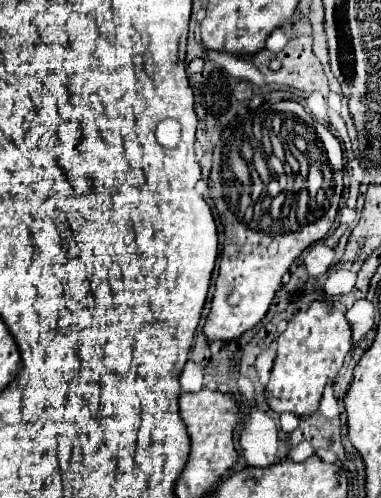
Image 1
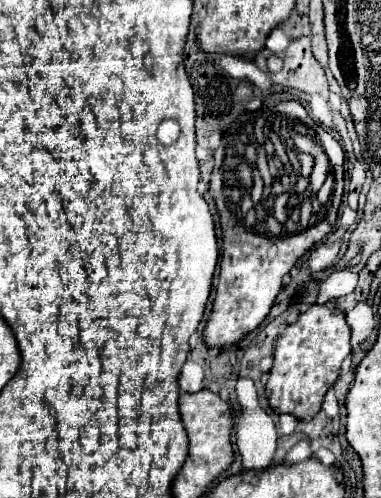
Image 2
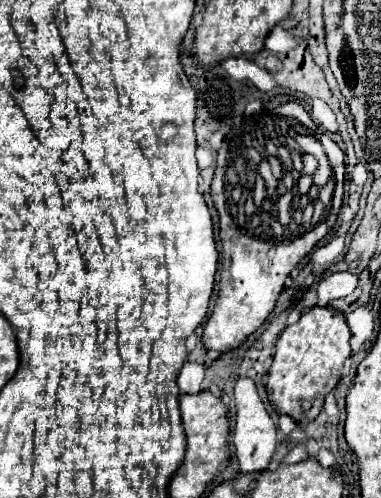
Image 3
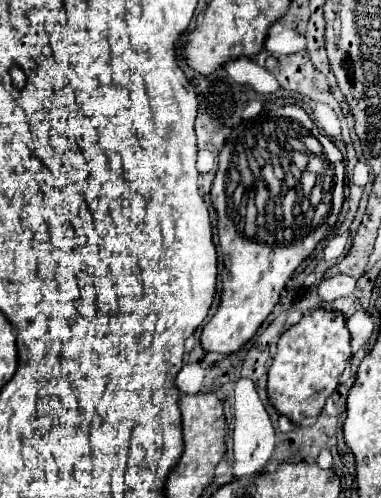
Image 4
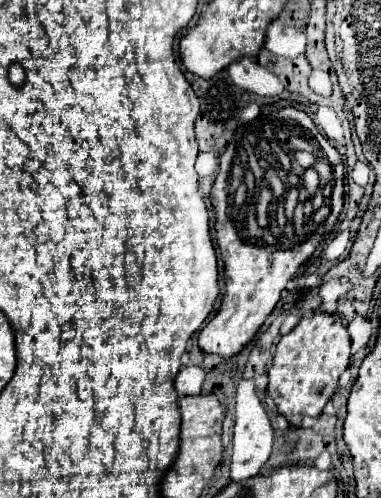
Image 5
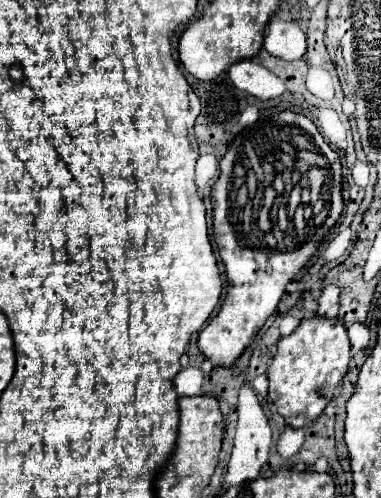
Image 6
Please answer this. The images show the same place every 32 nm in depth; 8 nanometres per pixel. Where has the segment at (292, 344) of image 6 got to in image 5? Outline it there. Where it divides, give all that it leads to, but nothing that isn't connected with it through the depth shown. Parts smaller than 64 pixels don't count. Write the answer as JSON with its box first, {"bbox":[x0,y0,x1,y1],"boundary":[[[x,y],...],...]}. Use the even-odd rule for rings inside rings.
{"bbox":[268,310,350,426],"boundary":[[[316,310],[312,316],[304,316],[288,334],[278,342],[274,362],[268,370],[268,396],[274,400],[278,412],[286,416],[292,426],[300,426],[306,416],[316,418],[334,390],[338,378],[350,364],[350,334],[342,316]]]}

